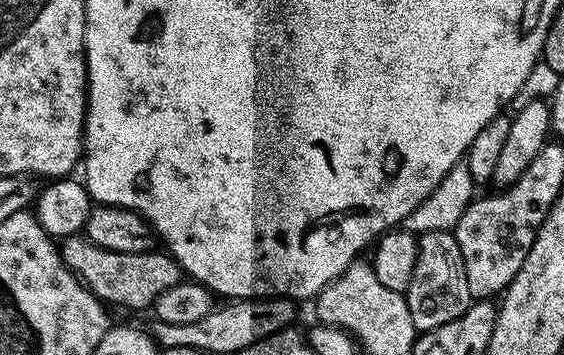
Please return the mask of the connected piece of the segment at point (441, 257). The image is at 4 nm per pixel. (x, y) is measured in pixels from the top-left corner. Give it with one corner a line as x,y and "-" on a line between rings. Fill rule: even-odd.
435,231
419,236
418,257
414,273
410,277
404,300
410,309
417,332
433,331
468,312
474,300
466,281
466,265
462,261
462,249
458,249
455,234
450,231

